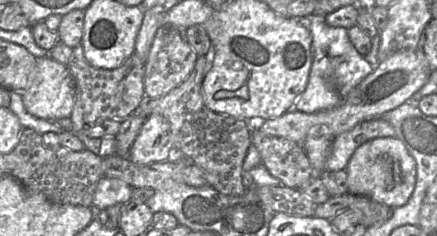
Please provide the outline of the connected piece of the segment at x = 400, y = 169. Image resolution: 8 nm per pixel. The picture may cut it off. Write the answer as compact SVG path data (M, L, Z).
M384 137L369 140L356 148L346 165L345 172L350 194L397 208L404 205L413 192L416 166L414 159L398 138Z

